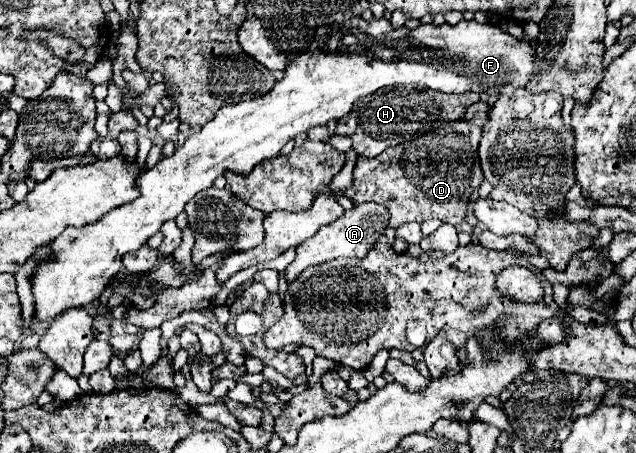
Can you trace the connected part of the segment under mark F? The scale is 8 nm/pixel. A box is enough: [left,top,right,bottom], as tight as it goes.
[31,20,535,320]

